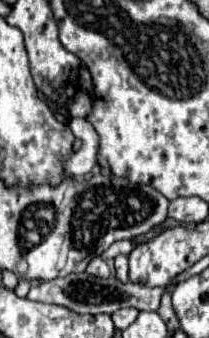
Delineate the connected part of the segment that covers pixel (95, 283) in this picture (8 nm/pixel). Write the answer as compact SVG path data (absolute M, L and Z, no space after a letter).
M69 273L67 277L57 277L51 281L45 281L41 285L35 285L29 289L29 299L41 301L41 303L55 303L63 305L67 309L73 309L77 313L115 313L117 309L123 307L135 307L139 311L157 311L159 301L163 297L167 287L147 287L147 285L137 285L137 283L121 283L113 277L101 279L89 273Z

